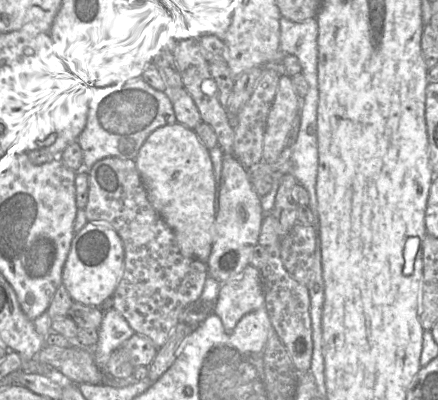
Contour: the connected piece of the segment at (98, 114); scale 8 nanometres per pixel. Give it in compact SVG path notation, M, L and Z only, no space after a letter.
M142 76L135 77L128 80L121 80L119 82L113 83L111 85L108 85L106 87L90 87L88 88L88 113L87 113L87 119L85 126L82 130L82 132L79 134L78 142L79 145L83 151L83 160L82 163L84 163L83 168L84 171L88 174L91 167L94 165L94 163L99 160L100 158L104 158L107 156L125 156L125 157L133 157L133 154L142 139L142 137L154 126L157 124L160 124L161 122L164 122L165 120L162 119L162 117L167 113L167 116L169 118L175 118L174 111L171 105L171 101L169 98L169 92L166 90L166 83L164 87L157 87L154 85L149 84L146 82Z

